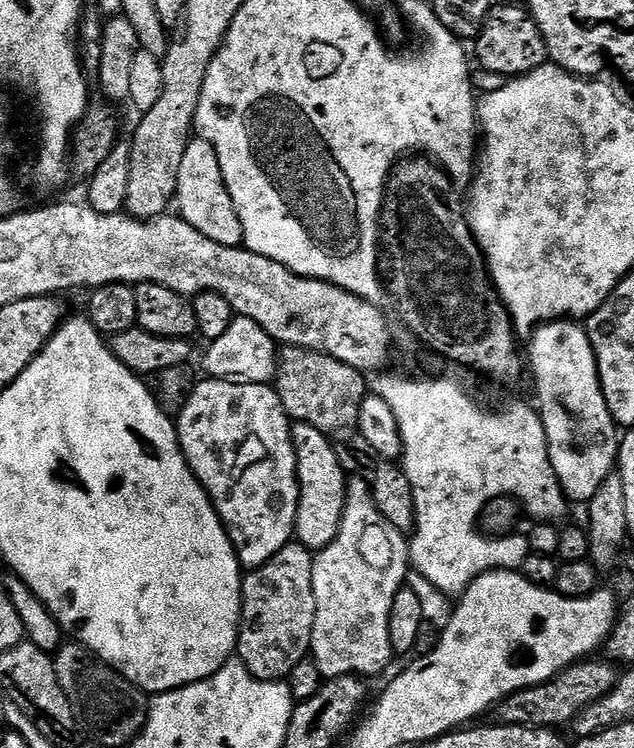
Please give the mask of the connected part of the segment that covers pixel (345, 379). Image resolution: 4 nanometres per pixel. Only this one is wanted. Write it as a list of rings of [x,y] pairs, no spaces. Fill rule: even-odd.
[[[287,346],[281,347],[278,352],[274,387],[289,421],[297,424],[309,424],[329,434],[335,434],[335,432],[340,432],[336,434],[344,434],[355,429],[358,410],[366,395],[366,380],[357,368],[346,366],[346,362],[338,362],[338,358],[325,352]]]

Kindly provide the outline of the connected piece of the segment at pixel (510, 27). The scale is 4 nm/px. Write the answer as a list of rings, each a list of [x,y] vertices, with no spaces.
[[[497,3],[474,41],[479,67],[509,78],[525,76],[549,63],[548,47],[527,7]]]

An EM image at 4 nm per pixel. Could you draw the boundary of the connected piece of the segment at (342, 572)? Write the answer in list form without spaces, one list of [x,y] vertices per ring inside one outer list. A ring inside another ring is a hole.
[[[351,477],[346,490],[346,502],[342,510],[340,529],[330,546],[319,549],[314,556],[314,634],[312,635],[311,659],[316,661],[318,670],[325,680],[339,676],[376,676],[391,660],[394,653],[390,642],[390,608],[394,596],[405,587],[410,571],[408,559],[409,537],[399,532],[374,506],[372,491],[362,478]]]

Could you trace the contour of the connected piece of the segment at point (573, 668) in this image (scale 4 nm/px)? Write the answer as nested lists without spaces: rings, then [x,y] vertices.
[[[585,658],[564,668],[553,680],[542,682],[538,686],[530,686],[526,690],[518,690],[510,694],[494,709],[494,716],[500,724],[522,726],[523,728],[559,729],[559,724],[571,725],[572,720],[586,706],[598,702],[616,685],[618,679],[617,665],[607,659]]]

